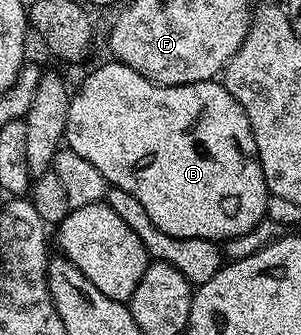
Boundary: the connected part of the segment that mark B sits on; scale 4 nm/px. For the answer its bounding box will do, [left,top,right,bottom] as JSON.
[63,63,270,242]

